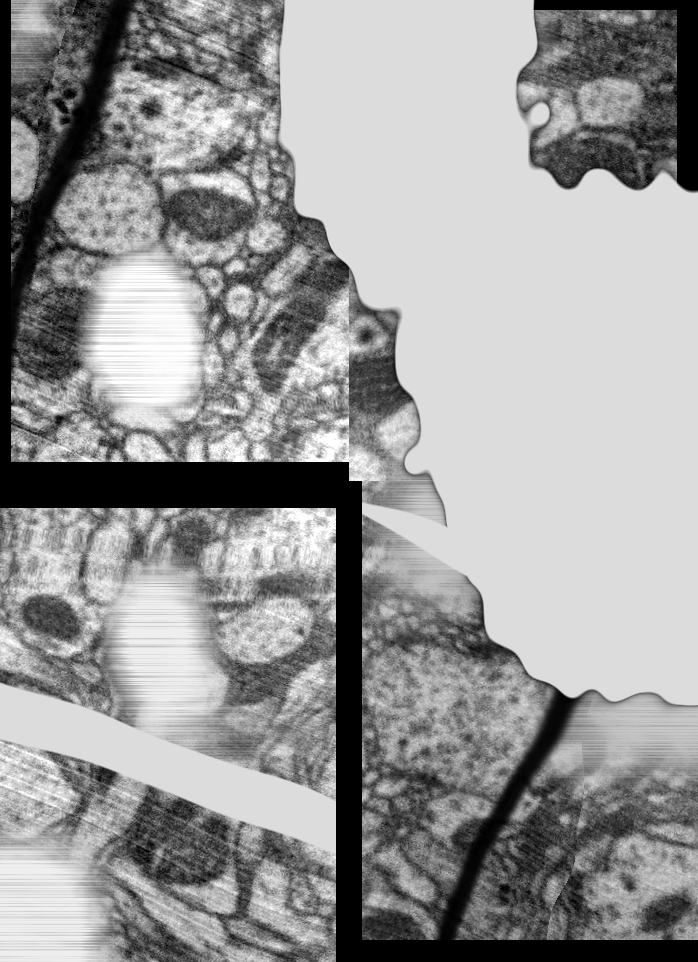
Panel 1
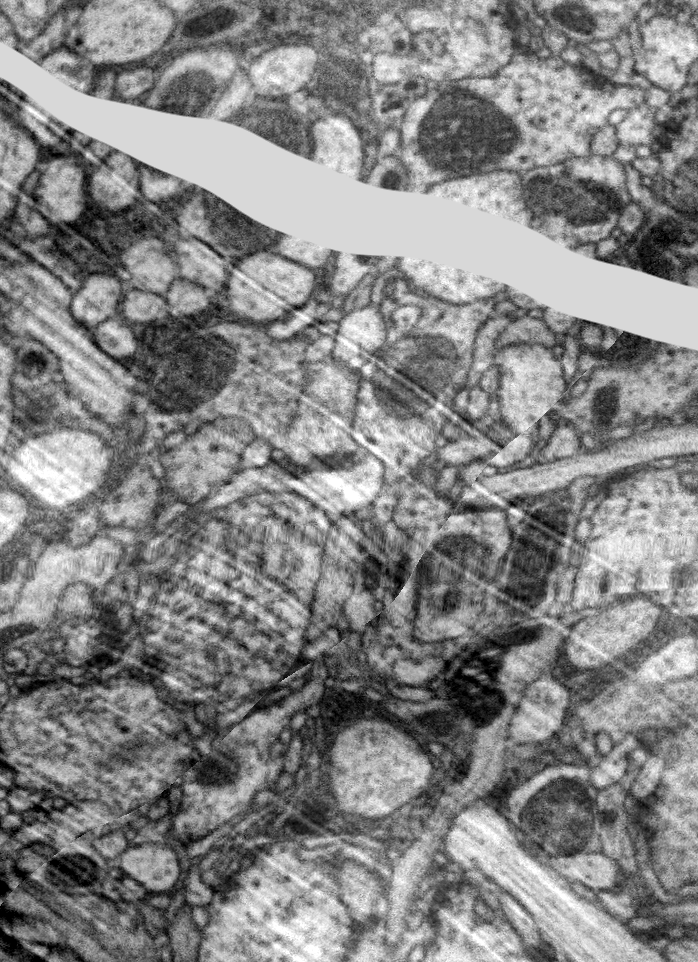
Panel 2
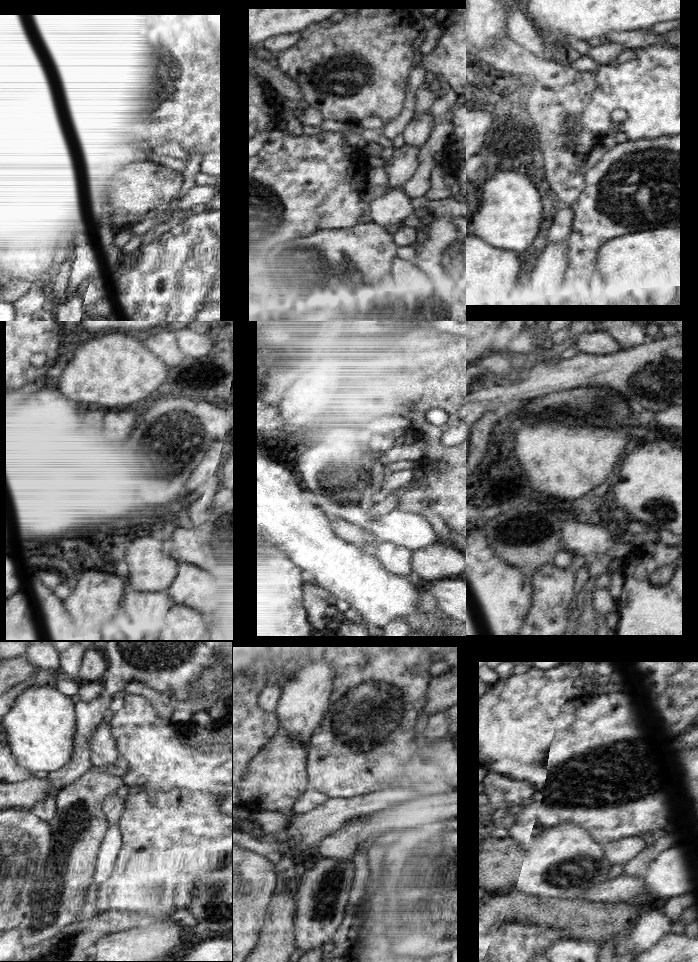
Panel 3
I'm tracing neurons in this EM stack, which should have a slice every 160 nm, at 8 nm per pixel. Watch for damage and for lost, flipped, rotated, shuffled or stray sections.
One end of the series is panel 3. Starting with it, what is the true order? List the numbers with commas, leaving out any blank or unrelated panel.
3, 2, 1

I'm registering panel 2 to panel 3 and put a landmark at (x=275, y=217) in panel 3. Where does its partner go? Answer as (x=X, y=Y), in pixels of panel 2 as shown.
(x=519, y=144)

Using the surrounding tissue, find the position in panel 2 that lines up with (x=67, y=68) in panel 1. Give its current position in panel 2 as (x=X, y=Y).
(x=399, y=32)

